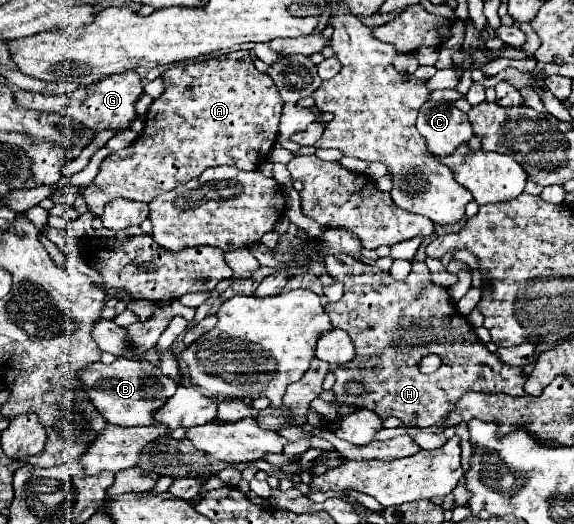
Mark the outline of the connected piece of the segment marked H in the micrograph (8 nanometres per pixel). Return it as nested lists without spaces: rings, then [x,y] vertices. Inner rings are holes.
[[[349,255],[326,256],[326,269],[334,280],[343,282],[345,294],[339,302],[327,304],[325,312],[335,328],[347,330],[355,346],[355,358],[353,362],[345,364],[345,368],[333,368],[333,364],[325,364],[317,358],[313,360],[309,372],[305,372],[299,382],[291,384],[285,392],[287,396],[283,398],[283,404],[291,410],[293,424],[301,426],[301,420],[305,420],[305,406],[309,406],[323,392],[321,384],[329,372],[333,372],[337,378],[333,386],[337,402],[367,408],[381,418],[395,416],[403,420],[405,426],[415,428],[427,428],[441,422],[465,392],[525,396],[523,384],[527,374],[523,368],[509,366],[501,362],[497,354],[491,354],[487,346],[479,342],[467,320],[465,340],[445,340],[445,336],[449,336],[447,328],[451,326],[451,318],[455,314],[451,294],[447,288],[437,286],[431,280],[425,262],[414,260],[411,264],[411,271],[405,280],[393,280],[389,272],[381,271],[376,266],[363,265]],[[407,340],[411,340],[415,346],[401,344]],[[427,354],[437,354],[443,360],[441,368],[433,374],[423,374],[419,370],[419,362]],[[349,382],[363,384],[365,392],[359,394],[359,398],[343,392],[343,384]]]

